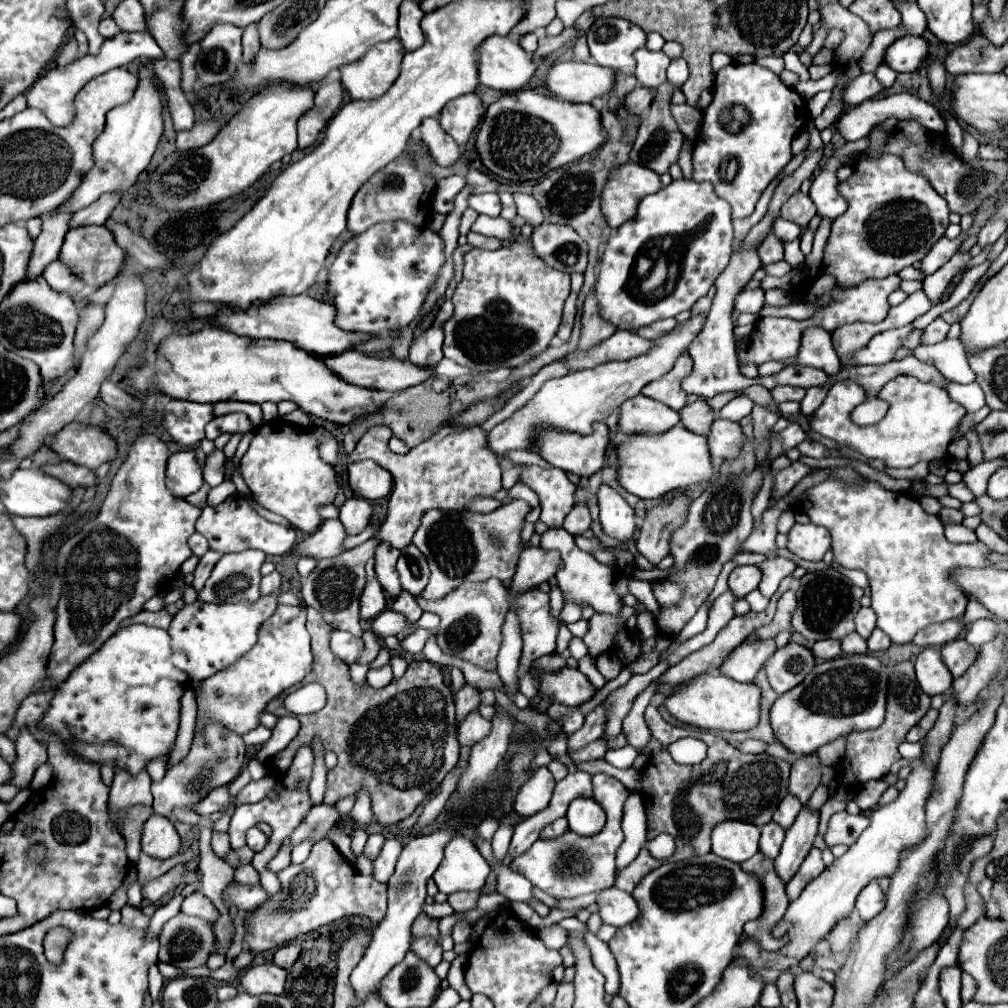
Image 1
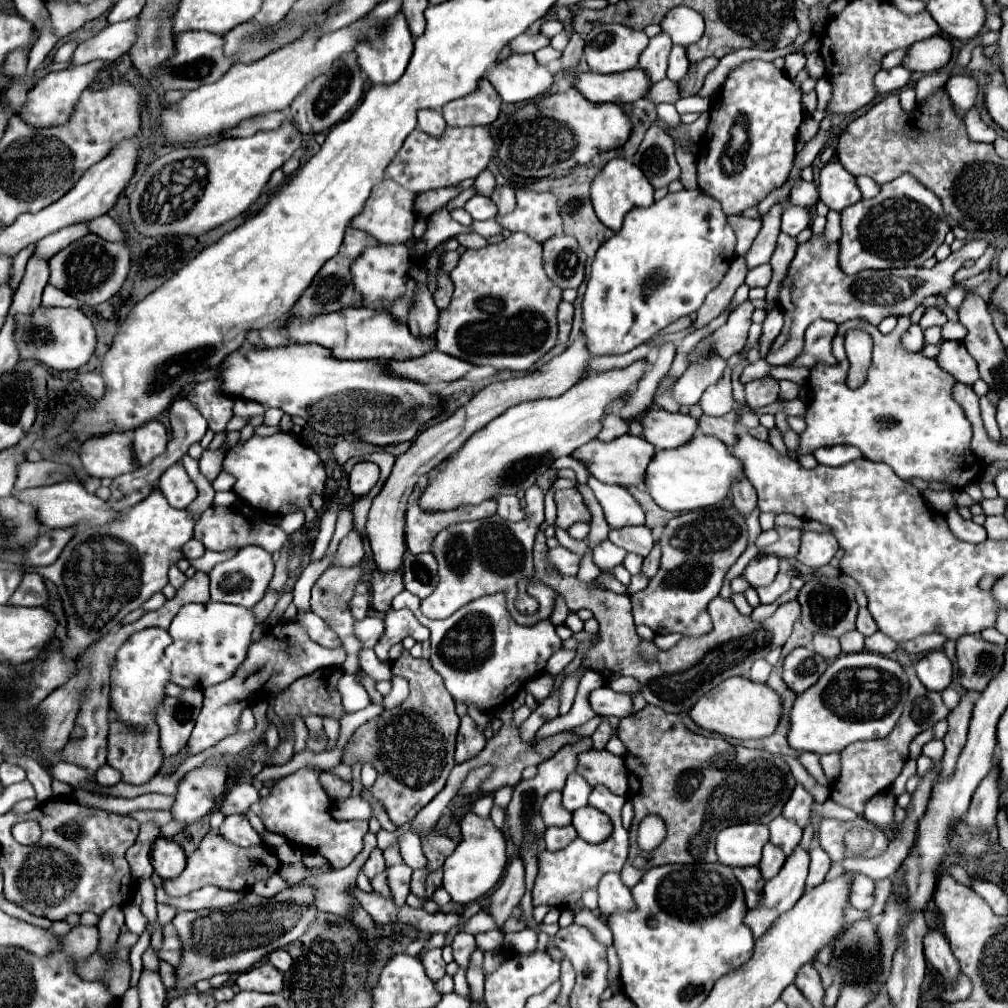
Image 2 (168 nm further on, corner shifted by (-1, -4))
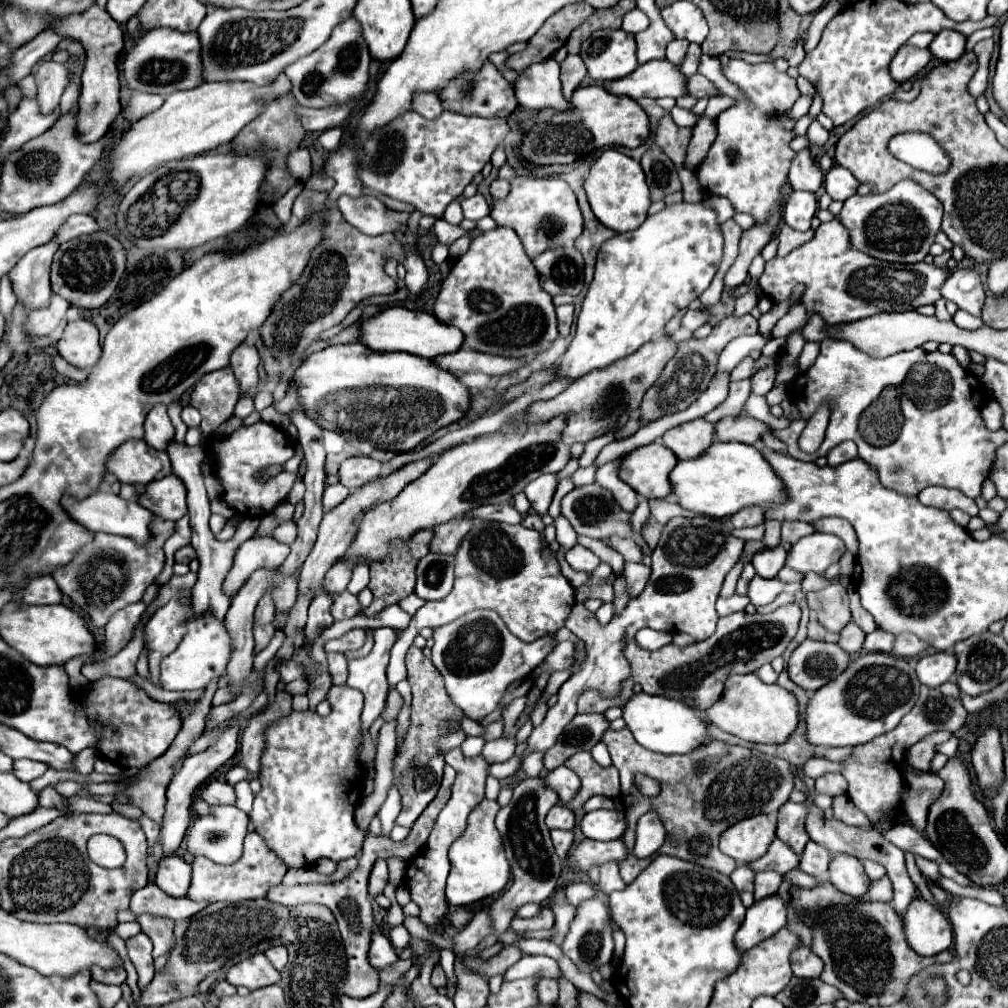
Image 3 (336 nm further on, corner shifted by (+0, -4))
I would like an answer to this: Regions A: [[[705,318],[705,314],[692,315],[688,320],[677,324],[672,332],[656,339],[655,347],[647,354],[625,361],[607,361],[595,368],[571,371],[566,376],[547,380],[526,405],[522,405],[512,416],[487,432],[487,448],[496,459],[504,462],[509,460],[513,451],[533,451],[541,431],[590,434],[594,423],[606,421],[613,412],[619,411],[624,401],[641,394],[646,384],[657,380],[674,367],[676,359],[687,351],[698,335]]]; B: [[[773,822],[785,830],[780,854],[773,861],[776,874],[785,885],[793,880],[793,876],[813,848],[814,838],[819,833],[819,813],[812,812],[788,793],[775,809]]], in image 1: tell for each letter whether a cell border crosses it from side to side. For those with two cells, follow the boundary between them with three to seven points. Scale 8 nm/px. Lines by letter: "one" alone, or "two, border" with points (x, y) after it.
A: one
B: two, border (804, 806), (796, 818), (787, 830)

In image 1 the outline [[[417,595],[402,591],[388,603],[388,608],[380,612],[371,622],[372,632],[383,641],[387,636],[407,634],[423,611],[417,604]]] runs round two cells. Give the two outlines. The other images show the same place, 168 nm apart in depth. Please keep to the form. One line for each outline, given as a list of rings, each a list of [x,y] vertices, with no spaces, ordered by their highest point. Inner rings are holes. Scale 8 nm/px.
[[[402,591],[400,595],[388,603],[388,609],[404,616],[407,623],[413,626],[423,614],[422,608],[417,604],[417,597],[410,592]]]
[[[390,609],[380,612],[371,622],[372,632],[383,641],[387,636],[396,636],[397,634],[407,634],[412,625],[407,623],[405,617]]]

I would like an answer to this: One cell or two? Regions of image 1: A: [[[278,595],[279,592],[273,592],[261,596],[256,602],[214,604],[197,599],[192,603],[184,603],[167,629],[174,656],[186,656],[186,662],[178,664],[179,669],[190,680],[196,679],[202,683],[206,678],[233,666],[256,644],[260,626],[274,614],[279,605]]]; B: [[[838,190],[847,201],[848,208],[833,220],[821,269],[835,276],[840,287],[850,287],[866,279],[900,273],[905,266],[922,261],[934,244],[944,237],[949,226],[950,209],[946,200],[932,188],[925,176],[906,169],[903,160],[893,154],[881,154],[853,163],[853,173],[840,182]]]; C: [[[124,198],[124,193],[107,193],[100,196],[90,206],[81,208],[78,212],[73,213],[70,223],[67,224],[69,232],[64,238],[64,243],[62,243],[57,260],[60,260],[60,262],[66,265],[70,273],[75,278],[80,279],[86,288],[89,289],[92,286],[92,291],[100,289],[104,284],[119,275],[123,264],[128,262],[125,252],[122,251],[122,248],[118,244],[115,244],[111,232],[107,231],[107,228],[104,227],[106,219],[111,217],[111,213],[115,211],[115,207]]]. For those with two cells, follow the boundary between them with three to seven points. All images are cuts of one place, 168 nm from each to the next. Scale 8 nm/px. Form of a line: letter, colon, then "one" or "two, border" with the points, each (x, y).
A: one
B: one
C: two, border (103, 225), (78, 226), (73, 227), (69, 231)

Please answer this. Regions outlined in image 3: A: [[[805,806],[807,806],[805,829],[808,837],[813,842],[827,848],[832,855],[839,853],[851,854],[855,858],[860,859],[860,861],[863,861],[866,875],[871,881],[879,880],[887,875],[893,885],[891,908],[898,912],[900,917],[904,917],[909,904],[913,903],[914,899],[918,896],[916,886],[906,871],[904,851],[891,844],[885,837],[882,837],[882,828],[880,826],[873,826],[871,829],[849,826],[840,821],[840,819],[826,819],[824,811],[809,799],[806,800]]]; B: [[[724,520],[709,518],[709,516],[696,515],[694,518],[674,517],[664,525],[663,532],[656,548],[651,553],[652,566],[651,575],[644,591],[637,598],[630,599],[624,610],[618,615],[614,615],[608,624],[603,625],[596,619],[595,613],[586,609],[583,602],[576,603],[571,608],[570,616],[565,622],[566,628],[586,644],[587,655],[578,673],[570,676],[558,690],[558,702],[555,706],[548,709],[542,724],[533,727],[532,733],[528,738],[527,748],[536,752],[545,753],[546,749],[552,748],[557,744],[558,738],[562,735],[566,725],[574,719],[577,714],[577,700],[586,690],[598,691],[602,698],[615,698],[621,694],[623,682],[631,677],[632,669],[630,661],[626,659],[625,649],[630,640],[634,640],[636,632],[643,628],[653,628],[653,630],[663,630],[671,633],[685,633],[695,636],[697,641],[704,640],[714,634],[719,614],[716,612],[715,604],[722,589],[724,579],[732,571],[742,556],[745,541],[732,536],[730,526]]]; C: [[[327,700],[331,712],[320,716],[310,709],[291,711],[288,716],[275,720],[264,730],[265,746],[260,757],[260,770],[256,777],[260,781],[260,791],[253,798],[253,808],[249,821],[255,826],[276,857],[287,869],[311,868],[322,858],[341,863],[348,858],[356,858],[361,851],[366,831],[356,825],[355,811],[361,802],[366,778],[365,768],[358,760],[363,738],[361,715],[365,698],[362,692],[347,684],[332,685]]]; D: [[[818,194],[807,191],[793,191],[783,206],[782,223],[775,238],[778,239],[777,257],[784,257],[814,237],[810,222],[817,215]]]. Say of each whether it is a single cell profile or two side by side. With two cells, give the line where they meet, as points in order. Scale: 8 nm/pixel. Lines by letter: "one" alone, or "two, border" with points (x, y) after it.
A: two, border (863, 861), (868, 858), (879, 862), (885, 868), (887, 874)
B: one
C: one
D: two, border (782, 222), (785, 222), (793, 229), (810, 229)

